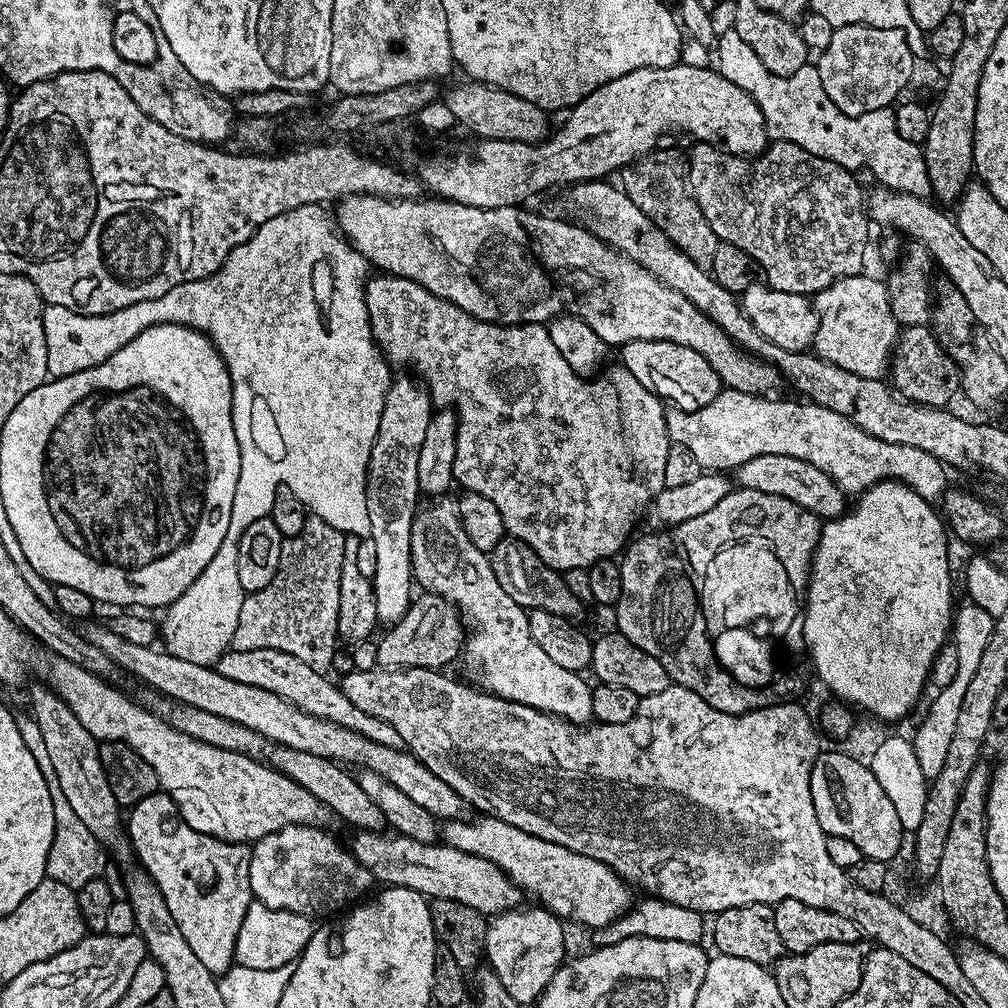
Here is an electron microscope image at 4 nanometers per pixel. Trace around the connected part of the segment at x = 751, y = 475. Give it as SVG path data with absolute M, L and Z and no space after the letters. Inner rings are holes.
M762 454L758 458L750 458L750 462L742 462L735 468L734 480L741 488L762 490L762 494L778 494L778 498L790 498L790 502L798 502L798 506L825 521L834 520L846 511L846 493L834 483L830 474L818 470L818 466L810 466L810 462L802 462L802 458L790 458L790 454Z

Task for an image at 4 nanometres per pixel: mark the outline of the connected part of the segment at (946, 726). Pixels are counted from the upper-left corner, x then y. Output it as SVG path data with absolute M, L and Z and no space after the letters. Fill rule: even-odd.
M964 602L961 608L959 605L955 609L950 636L958 652L958 674L955 675L954 682L950 683L950 686L946 686L933 695L932 705L929 706L928 713L925 714L916 736L914 735L918 766L922 766L922 774L926 777L936 777L942 770L946 754L949 752L949 743L954 735L954 726L957 725L958 710L961 709L966 686L969 685L970 678L973 677L974 670L981 661L982 652L990 641L995 622L996 618L982 610L981 606L971 602Z

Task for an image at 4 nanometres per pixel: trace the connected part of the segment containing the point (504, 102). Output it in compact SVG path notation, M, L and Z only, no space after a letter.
M464 82L468 84L456 84L446 92L446 106L450 110L453 121L461 124L468 132L473 132L473 137L481 140L517 140L527 144L538 144L549 135L548 120L545 109L534 106L534 102L526 102L514 94L510 94L501 88L491 87L483 82Z

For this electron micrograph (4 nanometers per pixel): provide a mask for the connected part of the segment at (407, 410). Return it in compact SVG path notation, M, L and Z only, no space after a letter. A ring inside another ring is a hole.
M397 375L388 386L366 478L366 514L370 514L370 539L378 554L372 585L378 608L377 621L384 626L397 624L414 599L410 534L418 511L416 499L422 496L418 486L418 453L422 451L422 441L426 439L426 429L430 427L434 411L431 396L411 375L408 376Z

